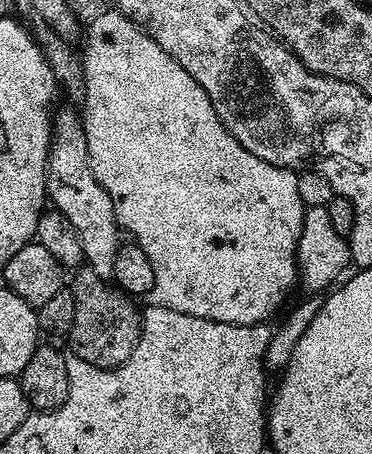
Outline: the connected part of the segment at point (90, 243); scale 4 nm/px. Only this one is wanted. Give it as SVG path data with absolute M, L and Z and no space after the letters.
M76 110L61 111L51 119L51 142L47 168L47 199L56 210L62 211L79 233L85 263L102 277L113 274L115 253L119 246L119 228L111 205L111 197L95 177L87 153L87 137Z

